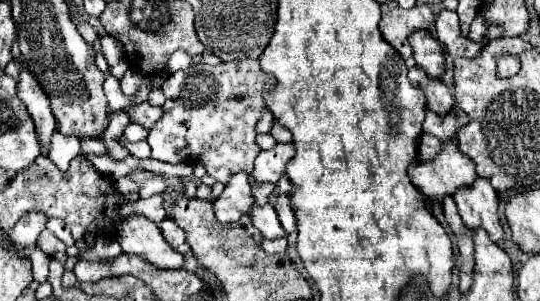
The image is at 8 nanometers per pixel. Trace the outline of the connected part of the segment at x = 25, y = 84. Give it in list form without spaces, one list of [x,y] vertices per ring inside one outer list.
[[[25,65],[21,67],[21,77],[19,77],[19,97],[35,121],[35,131],[43,155],[49,155],[51,135],[55,133],[57,123],[53,123],[53,113],[47,95],[41,91],[41,85],[33,79],[33,75]]]

